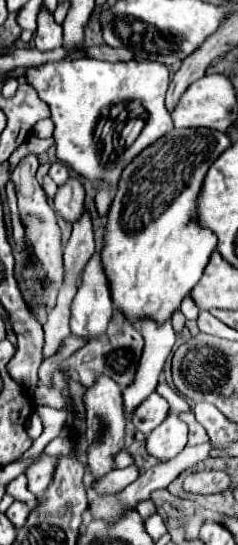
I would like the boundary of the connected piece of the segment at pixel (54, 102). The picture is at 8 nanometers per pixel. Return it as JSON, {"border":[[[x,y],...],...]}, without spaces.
{"border":[[[94,58],[60,60],[38,68],[30,68],[28,84],[36,88],[42,100],[52,110],[56,160],[70,166],[82,178],[92,182],[106,182],[110,194],[116,194],[122,170],[150,144],[166,136],[172,130],[170,112],[164,108],[164,96],[168,90],[168,68],[160,62],[132,60],[132,62],[104,62]]]}

